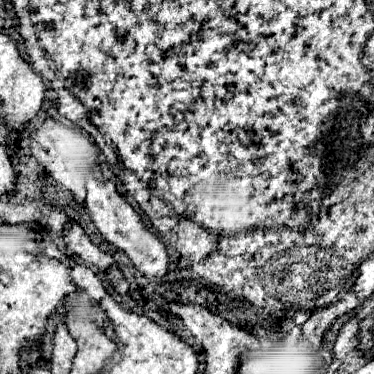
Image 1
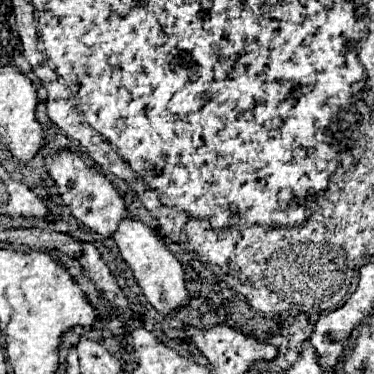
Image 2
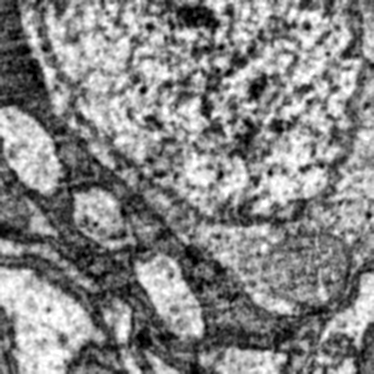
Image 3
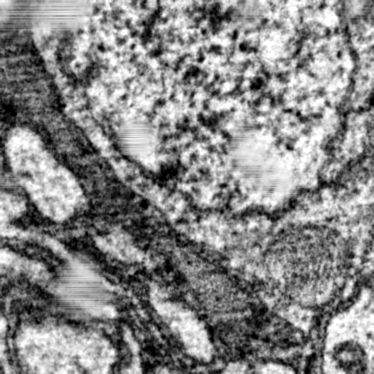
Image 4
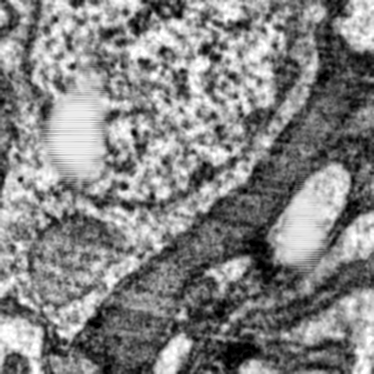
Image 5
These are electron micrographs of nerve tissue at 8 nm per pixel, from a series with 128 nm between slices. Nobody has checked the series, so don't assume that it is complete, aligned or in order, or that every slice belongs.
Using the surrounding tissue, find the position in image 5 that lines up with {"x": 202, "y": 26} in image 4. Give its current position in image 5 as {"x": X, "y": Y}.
{"x": 171, "y": 26}

